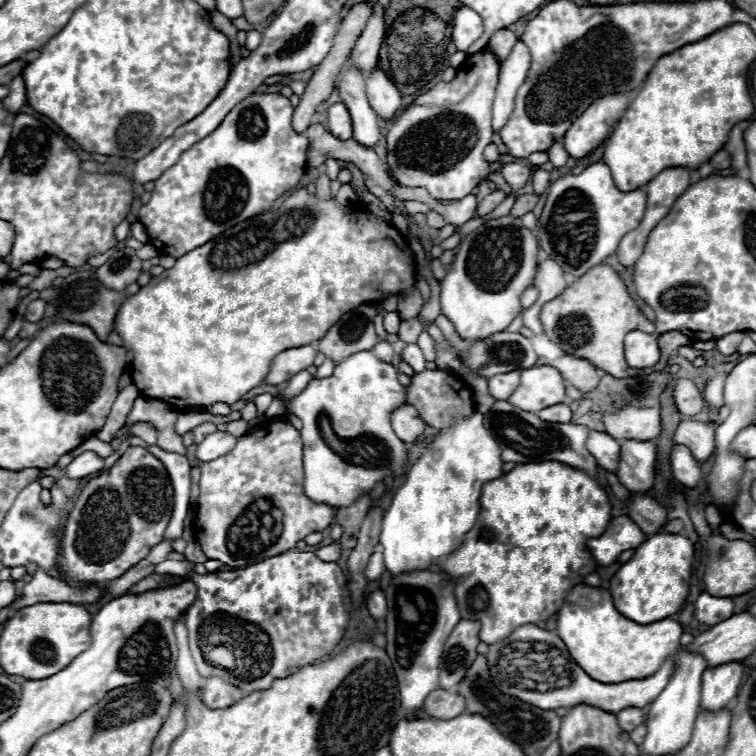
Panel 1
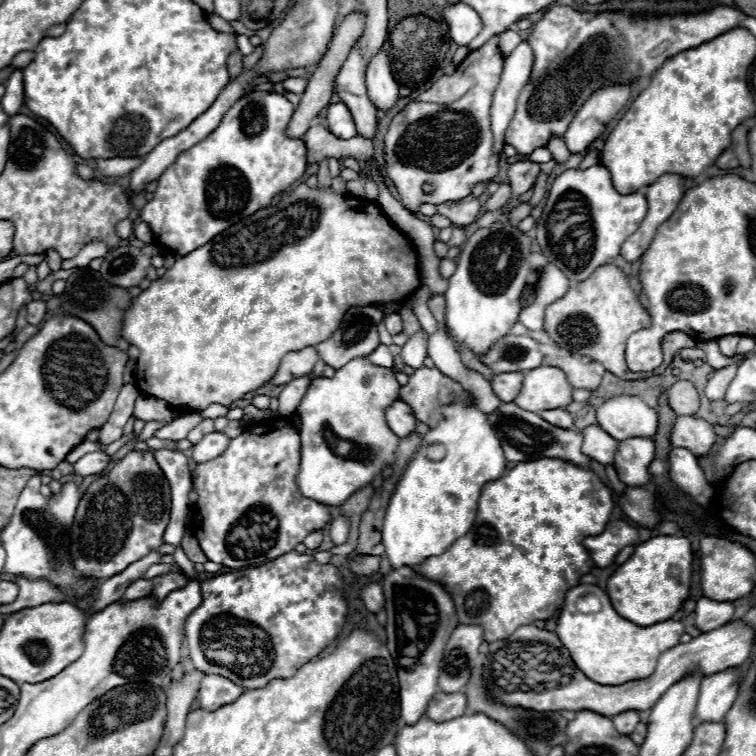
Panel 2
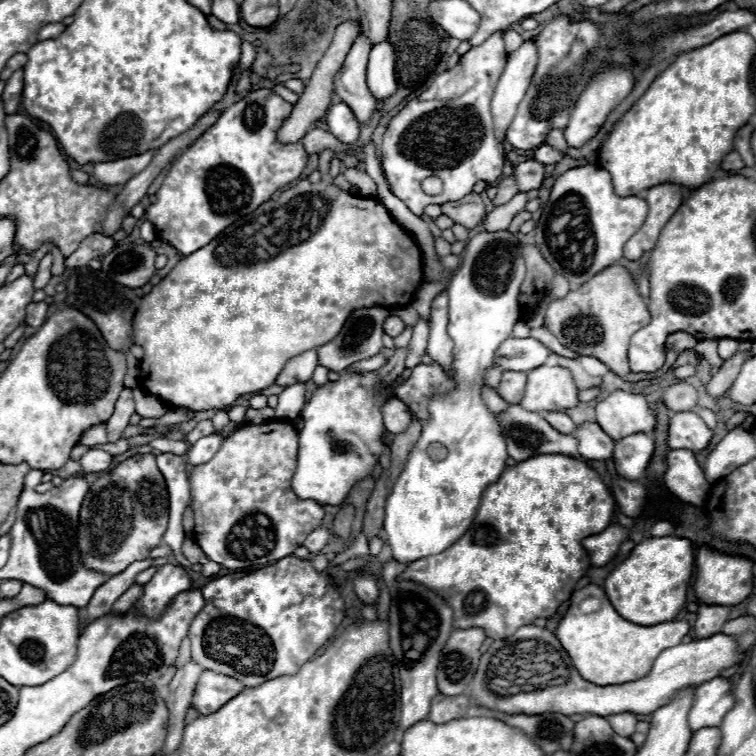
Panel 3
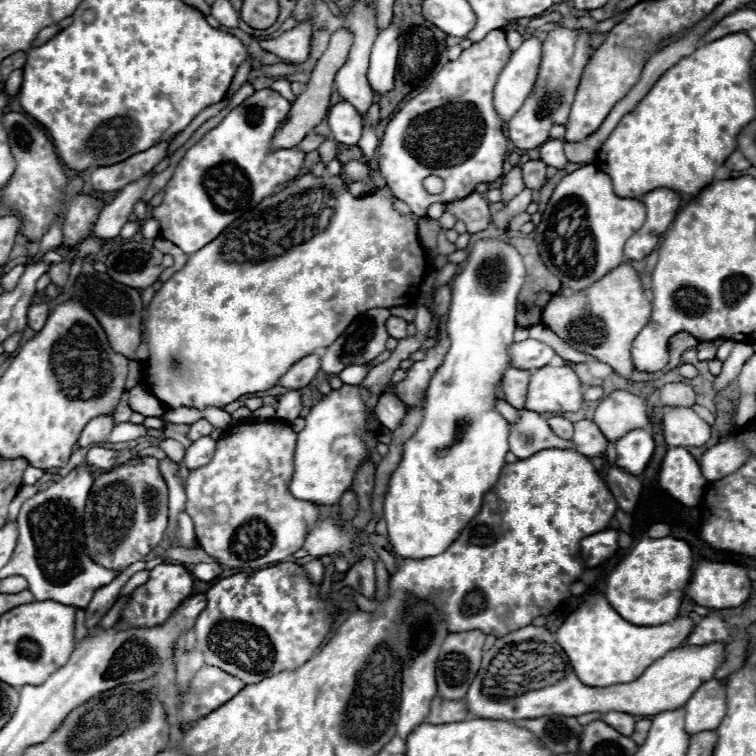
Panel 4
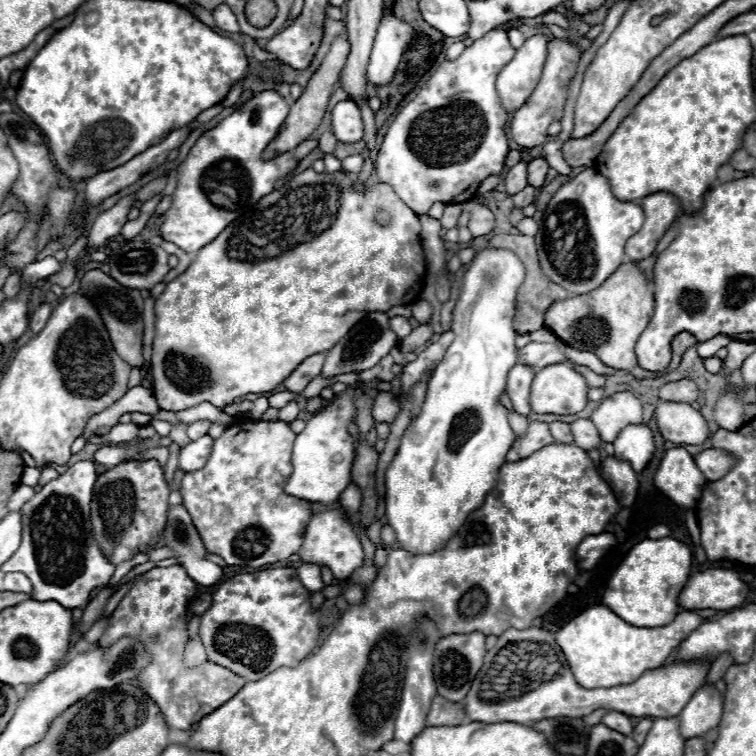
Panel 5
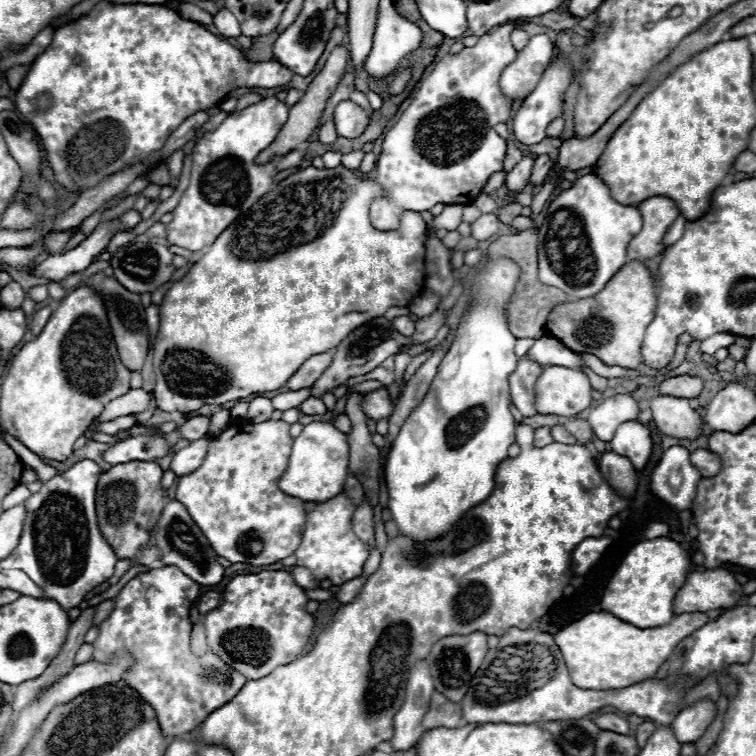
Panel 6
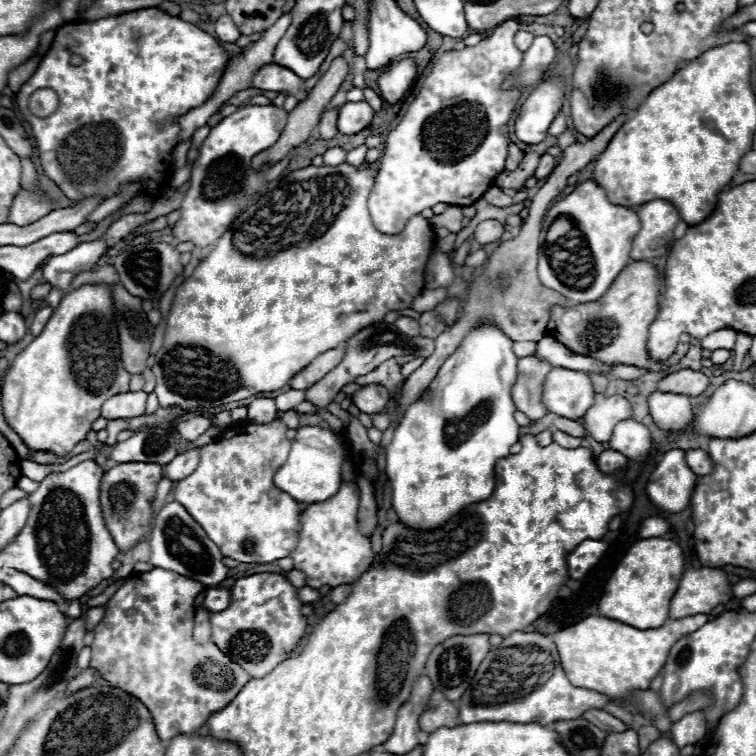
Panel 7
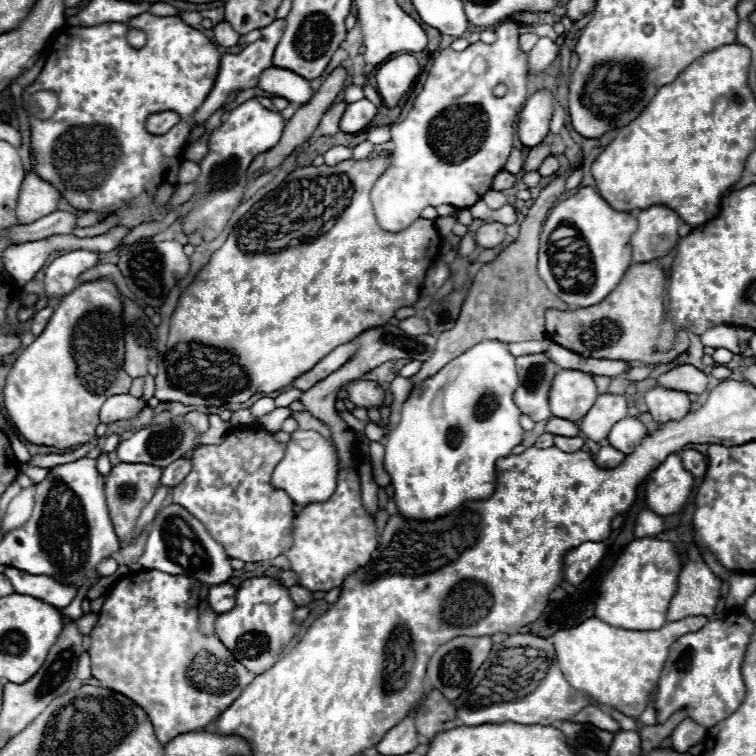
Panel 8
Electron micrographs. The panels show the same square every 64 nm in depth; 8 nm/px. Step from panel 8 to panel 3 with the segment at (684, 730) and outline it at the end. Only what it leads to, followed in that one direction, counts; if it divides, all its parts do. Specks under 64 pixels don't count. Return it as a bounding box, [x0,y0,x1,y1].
[688,678,732,732]

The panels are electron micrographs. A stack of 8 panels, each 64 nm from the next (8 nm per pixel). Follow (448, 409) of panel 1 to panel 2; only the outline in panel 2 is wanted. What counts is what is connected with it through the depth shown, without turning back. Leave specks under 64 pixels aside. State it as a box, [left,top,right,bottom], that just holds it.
[400,368,466,426]

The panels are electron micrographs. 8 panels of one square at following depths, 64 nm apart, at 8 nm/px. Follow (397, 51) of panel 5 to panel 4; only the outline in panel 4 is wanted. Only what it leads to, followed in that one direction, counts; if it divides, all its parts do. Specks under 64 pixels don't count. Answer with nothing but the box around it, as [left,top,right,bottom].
[368,24,400,94]

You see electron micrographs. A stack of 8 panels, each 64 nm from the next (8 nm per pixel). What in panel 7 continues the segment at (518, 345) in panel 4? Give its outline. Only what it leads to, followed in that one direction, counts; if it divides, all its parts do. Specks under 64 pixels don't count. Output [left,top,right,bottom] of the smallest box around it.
[536,336,612,374]

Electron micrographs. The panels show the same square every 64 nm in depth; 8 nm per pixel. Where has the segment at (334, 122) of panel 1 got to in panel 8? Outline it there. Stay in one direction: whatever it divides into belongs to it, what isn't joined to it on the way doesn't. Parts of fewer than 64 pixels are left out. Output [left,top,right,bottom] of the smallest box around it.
[340,98,376,134]

